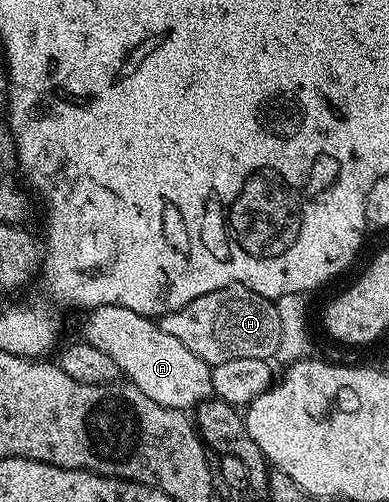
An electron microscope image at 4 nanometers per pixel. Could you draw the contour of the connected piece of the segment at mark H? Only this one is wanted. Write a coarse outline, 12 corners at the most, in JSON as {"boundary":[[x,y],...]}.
{"boundary":[[241,284],[159,321],[210,365],[271,361],[275,303]]}

